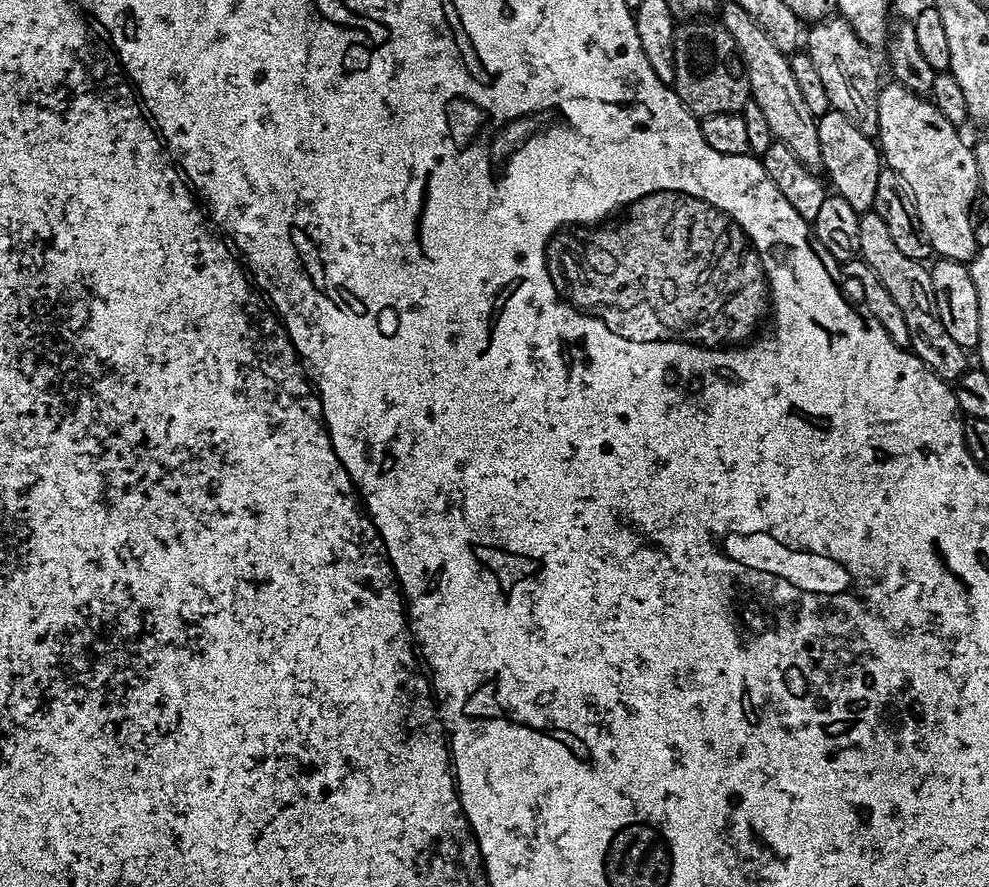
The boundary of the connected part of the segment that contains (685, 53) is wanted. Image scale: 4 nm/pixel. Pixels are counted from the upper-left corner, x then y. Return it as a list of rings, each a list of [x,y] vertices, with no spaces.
[[[692,18],[687,22],[677,23],[674,34],[674,82],[671,87],[676,89],[680,101],[697,118],[712,114],[741,113],[752,95],[748,85],[748,75],[744,69],[744,60],[736,50],[736,43],[730,30],[726,30],[719,22],[707,24],[708,22],[704,18]]]

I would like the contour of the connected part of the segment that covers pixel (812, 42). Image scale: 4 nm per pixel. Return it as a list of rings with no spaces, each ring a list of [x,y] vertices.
[[[829,18],[827,20],[817,20],[811,25],[812,28],[806,32],[806,51],[809,58],[818,69],[818,75],[822,77],[822,83],[826,89],[826,94],[830,98],[832,108],[837,112],[846,114],[862,134],[875,137],[878,133],[878,98],[882,87],[880,72],[876,69],[876,64],[872,61],[873,49],[858,38],[856,31],[849,26],[843,18]]]

